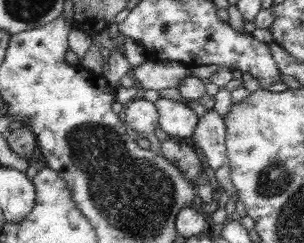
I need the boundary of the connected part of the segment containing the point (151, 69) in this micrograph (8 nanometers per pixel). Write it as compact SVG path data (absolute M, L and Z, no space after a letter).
M147 59L139 66L132 68L139 87L153 89L173 89L180 81L192 75L190 67L178 61L153 61Z

